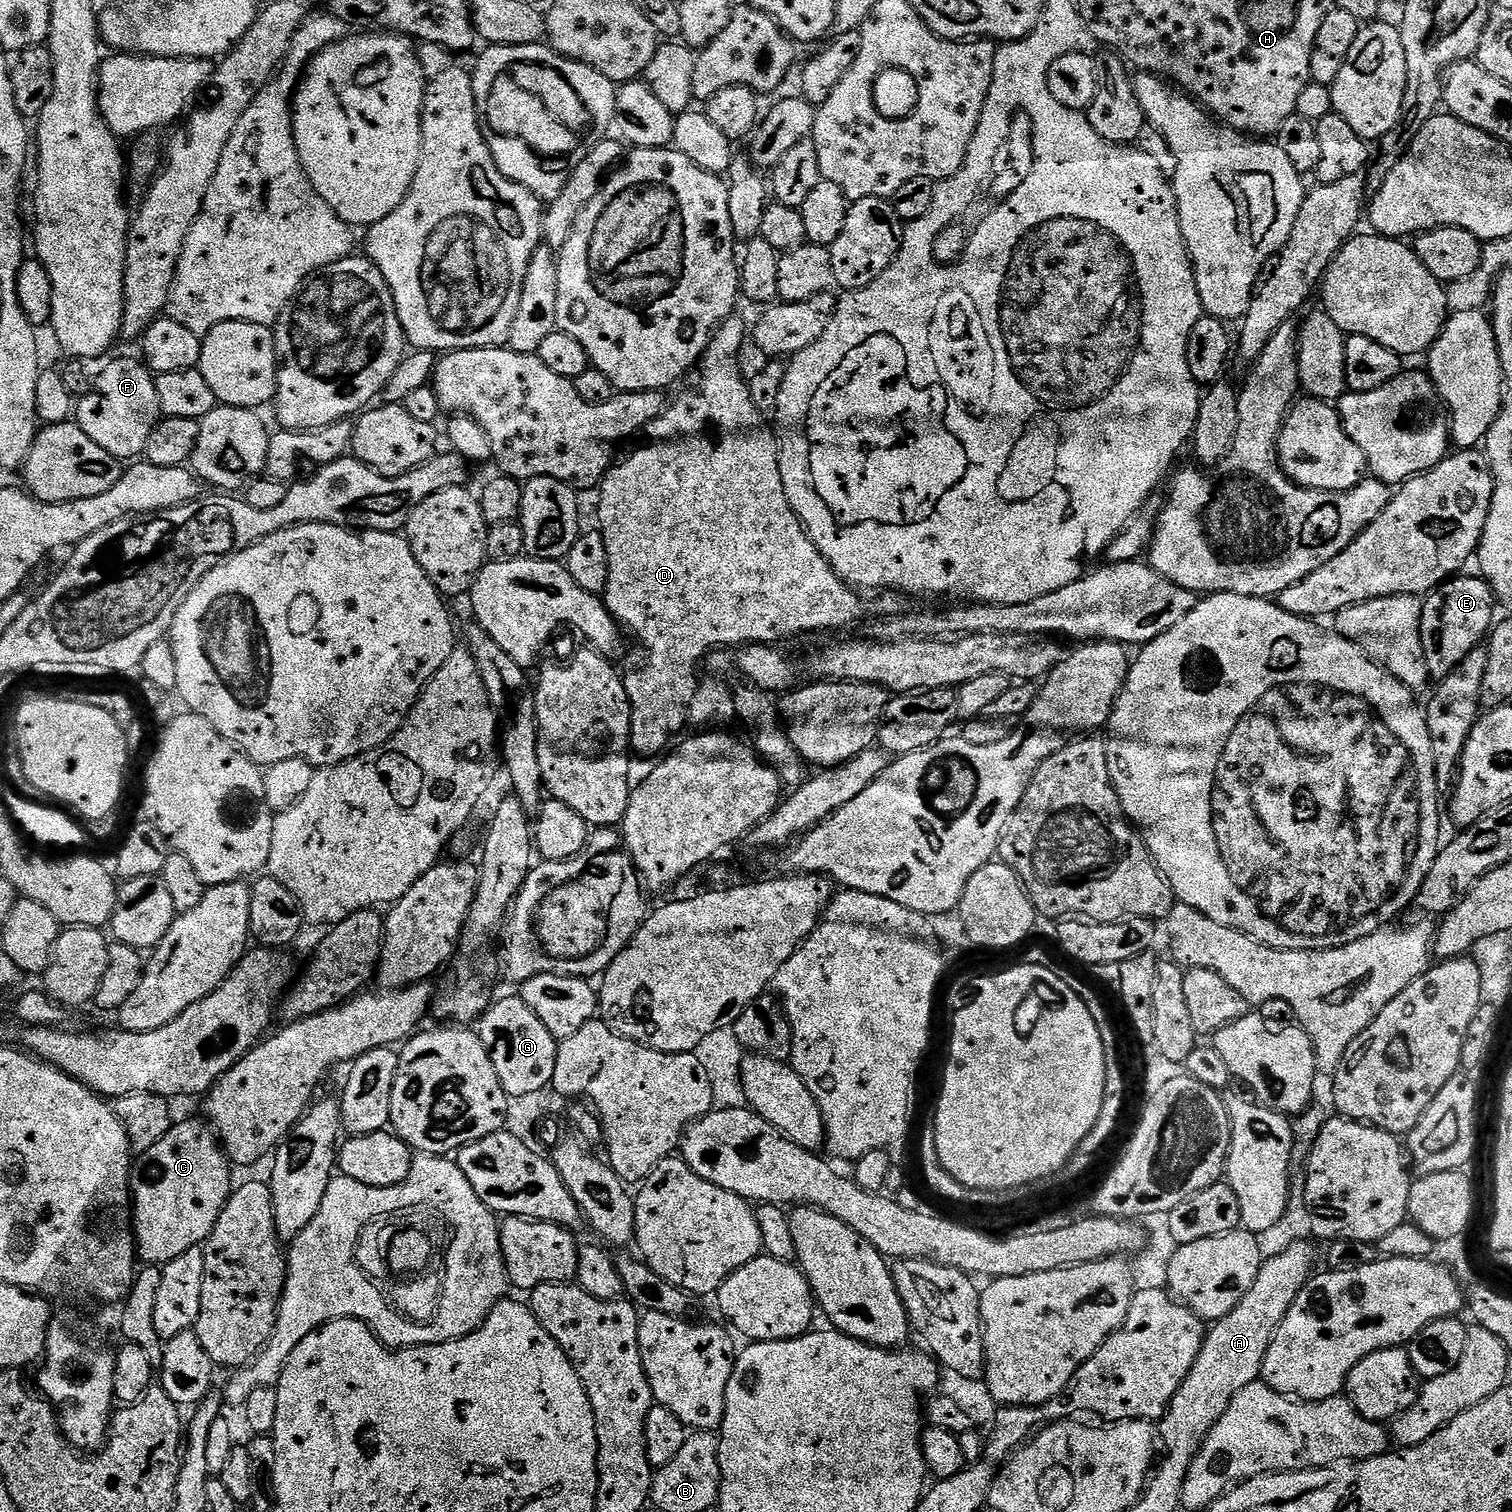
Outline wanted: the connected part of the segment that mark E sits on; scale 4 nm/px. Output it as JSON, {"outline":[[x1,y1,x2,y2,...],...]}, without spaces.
{"outline":[[1464,575,1445,581,1423,601,1419,634,1428,675,1436,682,1445,680,1465,660,1470,650,1483,643,1495,621,1496,599,1491,585,1483,577]]}

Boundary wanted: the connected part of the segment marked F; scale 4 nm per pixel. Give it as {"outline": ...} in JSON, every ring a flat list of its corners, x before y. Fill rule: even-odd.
{"outline":[[140,358,110,361,74,408,75,423,80,425,86,438,98,442,106,454,114,454,121,462,132,462,144,456,150,434,161,416,156,376]]}

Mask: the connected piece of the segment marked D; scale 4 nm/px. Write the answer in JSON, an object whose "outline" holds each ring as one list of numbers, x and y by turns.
{"outline":[[733,314,727,320,721,323,720,327,712,334,712,341,708,343,708,349,705,350,702,357,702,369,704,368,704,381,700,384,700,392,684,392,677,400,673,399,668,407,664,409,664,413,657,418,653,424,649,424,646,429,646,436,650,439,656,440,653,444,648,444,645,448,637,450,633,456,628,456,624,461,617,463,615,466,608,469,604,479,598,485,598,493,600,492,600,524,598,530,604,535,606,542,606,554,610,558,610,578,606,582,606,590,602,594,602,599,605,606,610,610,610,614,615,618,617,624,629,637,632,636,641,644,641,648,637,652,629,651,628,656,628,672,624,676,624,685,626,686,626,694,632,703,632,743,630,745,633,753,641,752,644,756,652,756,655,752,663,753,681,735,679,734,683,728,686,728,688,717,688,706,690,698,694,696,694,690,698,683,698,675,696,676,696,667,700,664,700,659,703,658,707,652,712,652,715,648,732,648,737,646,747,646,749,644,770,644,775,645,776,640,784,640,787,636,804,636,807,632,822,632,824,630,832,630,834,628,848,628,855,620,860,620,864,616,864,600,859,591,853,588,852,585,847,584,846,581,826,562,826,558,818,550,818,546,814,546,814,542,808,536,807,530,804,528,804,523,798,518,798,514,790,506,790,502,786,498,786,490,782,486,782,470,780,469,780,441,776,438,773,425,764,421,765,413,758,406,754,406,754,398,752,397,752,390,749,381,744,380,744,376,740,373,740,347,743,346,744,340,746,344,746,324,739,320,739,315]]}

